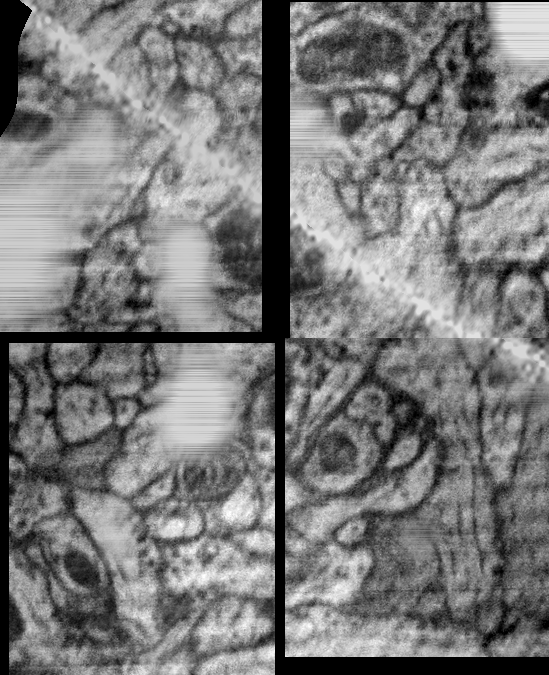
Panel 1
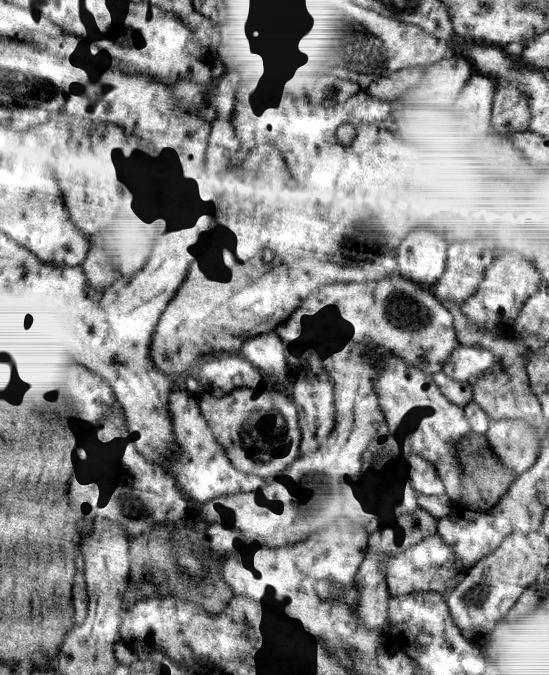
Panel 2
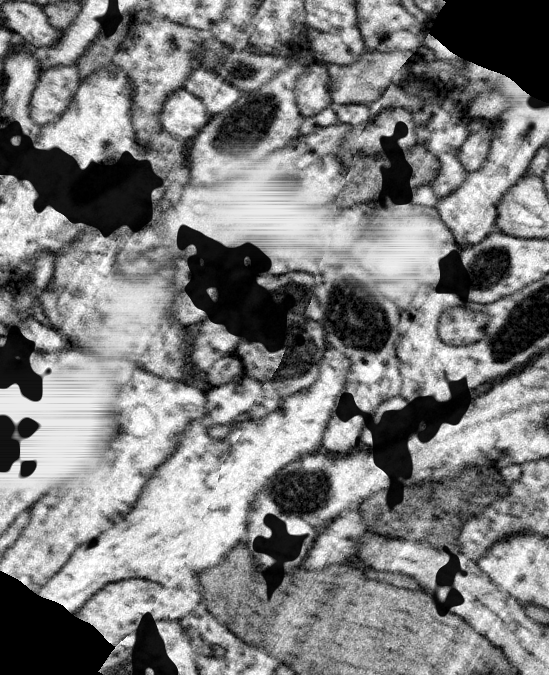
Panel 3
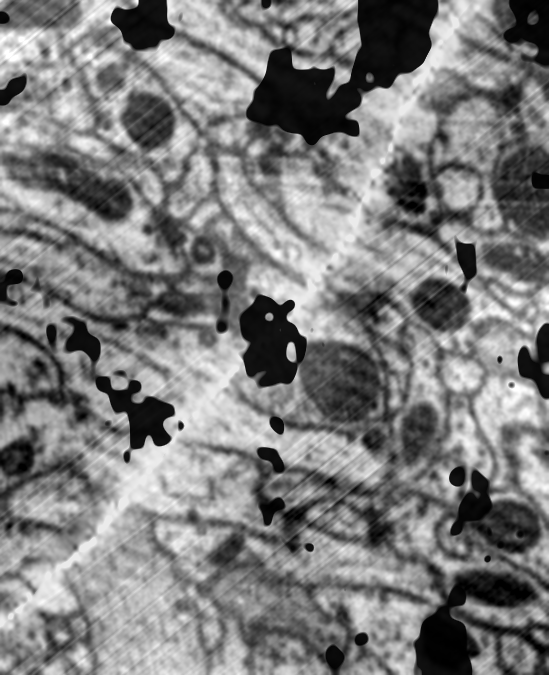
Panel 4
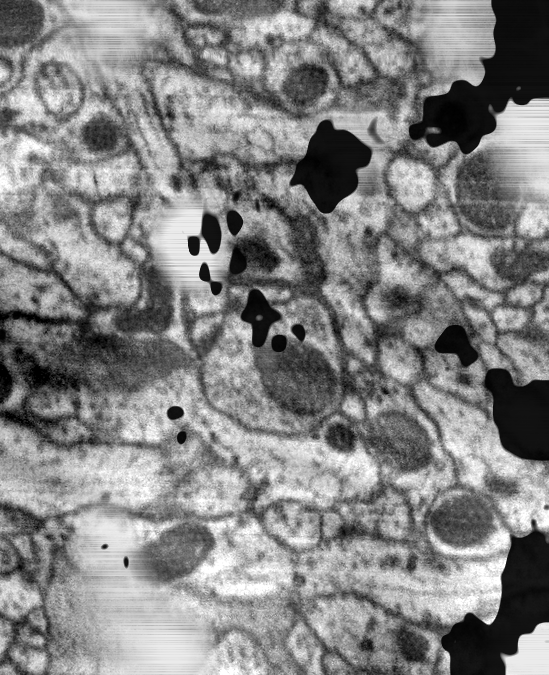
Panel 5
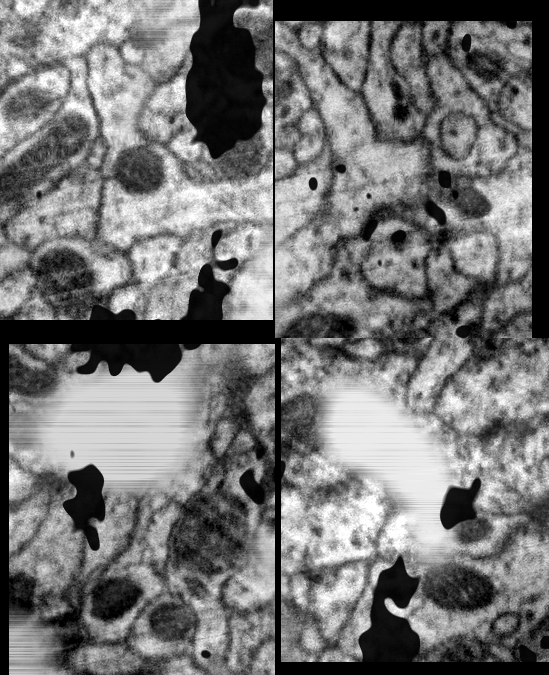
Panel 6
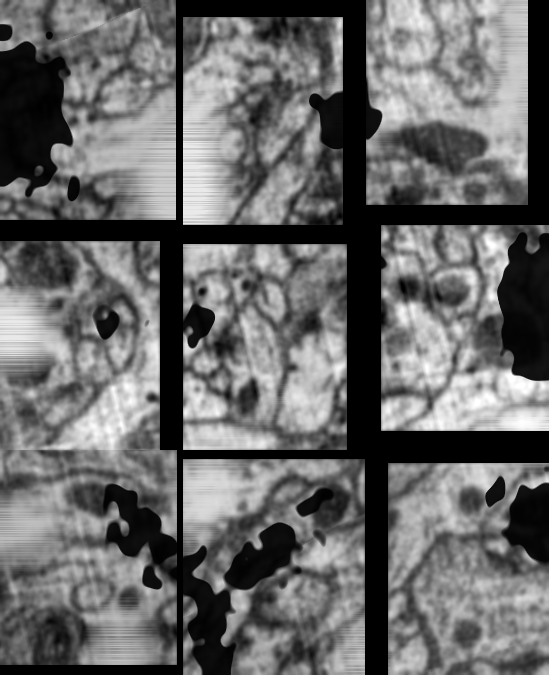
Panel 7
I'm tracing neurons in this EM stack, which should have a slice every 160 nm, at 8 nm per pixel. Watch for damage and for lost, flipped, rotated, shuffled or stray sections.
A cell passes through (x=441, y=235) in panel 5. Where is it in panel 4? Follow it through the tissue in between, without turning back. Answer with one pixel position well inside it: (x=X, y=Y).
(x=485, y=217)

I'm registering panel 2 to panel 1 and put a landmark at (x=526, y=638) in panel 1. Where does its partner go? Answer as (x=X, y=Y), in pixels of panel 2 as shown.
(x=40, y=584)

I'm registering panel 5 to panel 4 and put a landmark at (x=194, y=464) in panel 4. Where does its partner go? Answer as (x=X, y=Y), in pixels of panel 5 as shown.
(x=154, y=462)

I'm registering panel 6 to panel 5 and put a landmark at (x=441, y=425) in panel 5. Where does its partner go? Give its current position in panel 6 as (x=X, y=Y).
(x=170, y=525)

